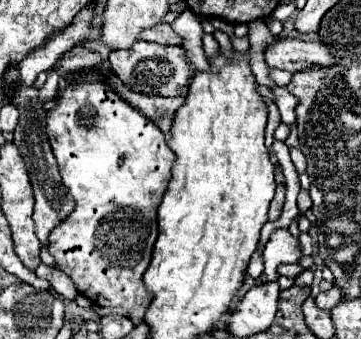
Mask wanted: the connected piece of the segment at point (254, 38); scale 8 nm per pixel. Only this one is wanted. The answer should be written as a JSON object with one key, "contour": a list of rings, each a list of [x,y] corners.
{"contour":[[[254,20],[248,22],[248,38],[250,41],[250,48],[248,50],[248,56],[250,56],[250,68],[252,68],[252,74],[256,76],[256,82],[262,84],[262,86],[276,86],[270,78],[268,78],[268,64],[264,62],[264,46],[268,46],[268,42],[275,42],[276,38],[270,30],[268,30],[267,24],[264,20]]]}

